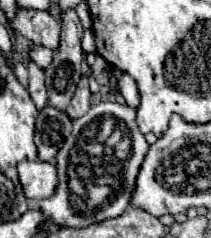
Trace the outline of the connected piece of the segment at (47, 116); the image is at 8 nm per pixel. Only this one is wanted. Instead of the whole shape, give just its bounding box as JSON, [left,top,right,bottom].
[36,105,68,161]

